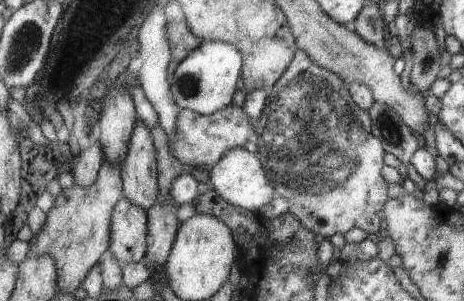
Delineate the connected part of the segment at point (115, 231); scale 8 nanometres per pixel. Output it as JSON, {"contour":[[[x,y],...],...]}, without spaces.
{"contour":[[[126,198],[115,207],[108,251],[122,266],[142,263],[146,258],[149,221],[146,210]]]}

